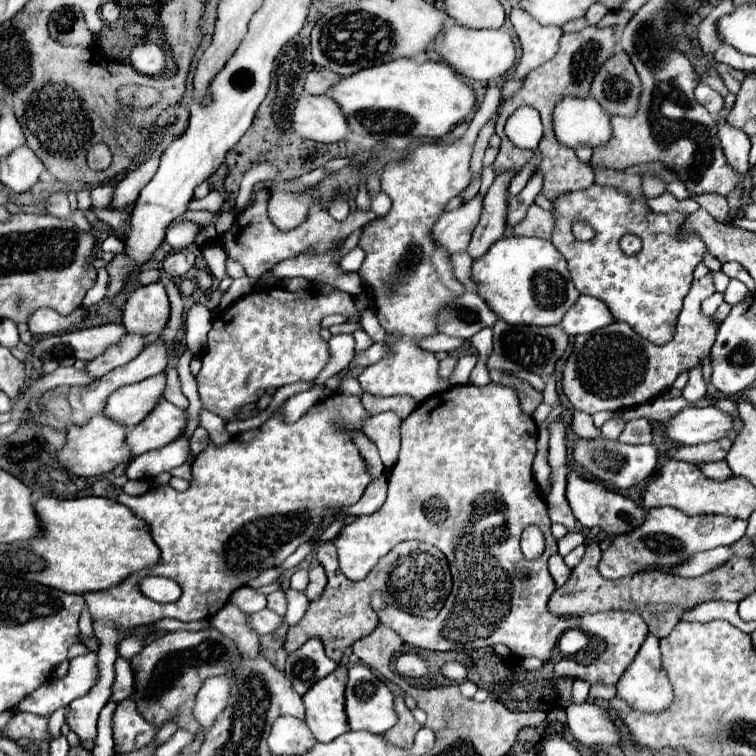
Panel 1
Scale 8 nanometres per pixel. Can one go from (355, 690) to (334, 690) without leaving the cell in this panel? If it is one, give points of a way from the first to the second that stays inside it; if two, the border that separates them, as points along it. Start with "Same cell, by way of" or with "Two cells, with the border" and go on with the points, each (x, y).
Two cells, with the border (348, 668), (348, 682), (345, 688), (345, 714), (347, 717), (349, 730)

